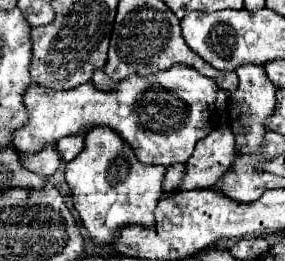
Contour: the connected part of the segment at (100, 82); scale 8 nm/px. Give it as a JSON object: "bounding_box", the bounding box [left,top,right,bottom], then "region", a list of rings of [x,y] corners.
{"bounding_box":[92,70,118,92],"region":[[[98,70],[98,72],[94,72],[94,76],[92,76],[92,84],[94,84],[98,90],[104,90],[104,92],[112,92],[112,90],[116,88],[116,84],[118,84],[118,82],[114,82],[114,80],[106,78],[104,70]]]}

